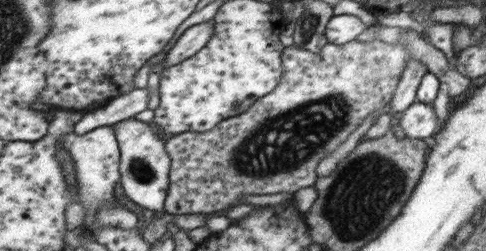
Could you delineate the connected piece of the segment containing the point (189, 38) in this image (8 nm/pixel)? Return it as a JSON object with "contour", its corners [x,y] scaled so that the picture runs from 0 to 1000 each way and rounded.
{"contour":[[[430,80],[385,112],[372,139],[362,143],[362,171],[337,231],[337,263],[370,255],[377,239],[399,223],[416,199],[440,127],[440,84]]]}

